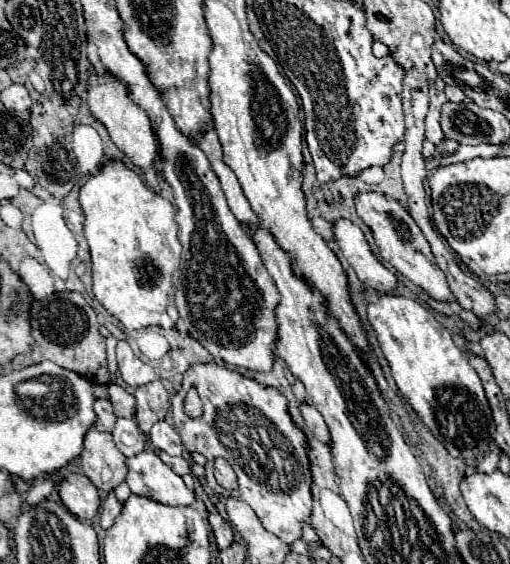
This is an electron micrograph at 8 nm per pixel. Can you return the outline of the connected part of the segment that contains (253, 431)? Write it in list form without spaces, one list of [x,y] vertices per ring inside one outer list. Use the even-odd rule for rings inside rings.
[[[214,361],[210,363],[194,363],[188,367],[188,371],[184,373],[182,379],[182,387],[180,391],[174,393],[172,397],[172,413],[174,413],[174,425],[178,435],[182,437],[184,447],[194,453],[202,453],[208,461],[206,461],[206,481],[208,485],[222,497],[236,497],[244,503],[248,503],[256,517],[260,519],[262,527],[270,533],[274,533],[276,537],[280,537],[284,543],[292,545],[296,539],[302,537],[302,527],[308,521],[310,513],[312,513],[312,463],[308,459],[308,437],[306,433],[292,421],[290,411],[288,411],[288,399],[276,389],[276,387],[268,387],[262,385],[254,379],[244,377],[242,373],[222,367]],[[190,387],[198,389],[198,395],[204,403],[204,415],[198,419],[190,419],[186,417],[182,403],[184,403],[184,395]],[[214,459],[226,459],[232,469],[238,475],[238,483],[240,487],[236,491],[226,491],[222,489],[216,479],[214,479]]]

